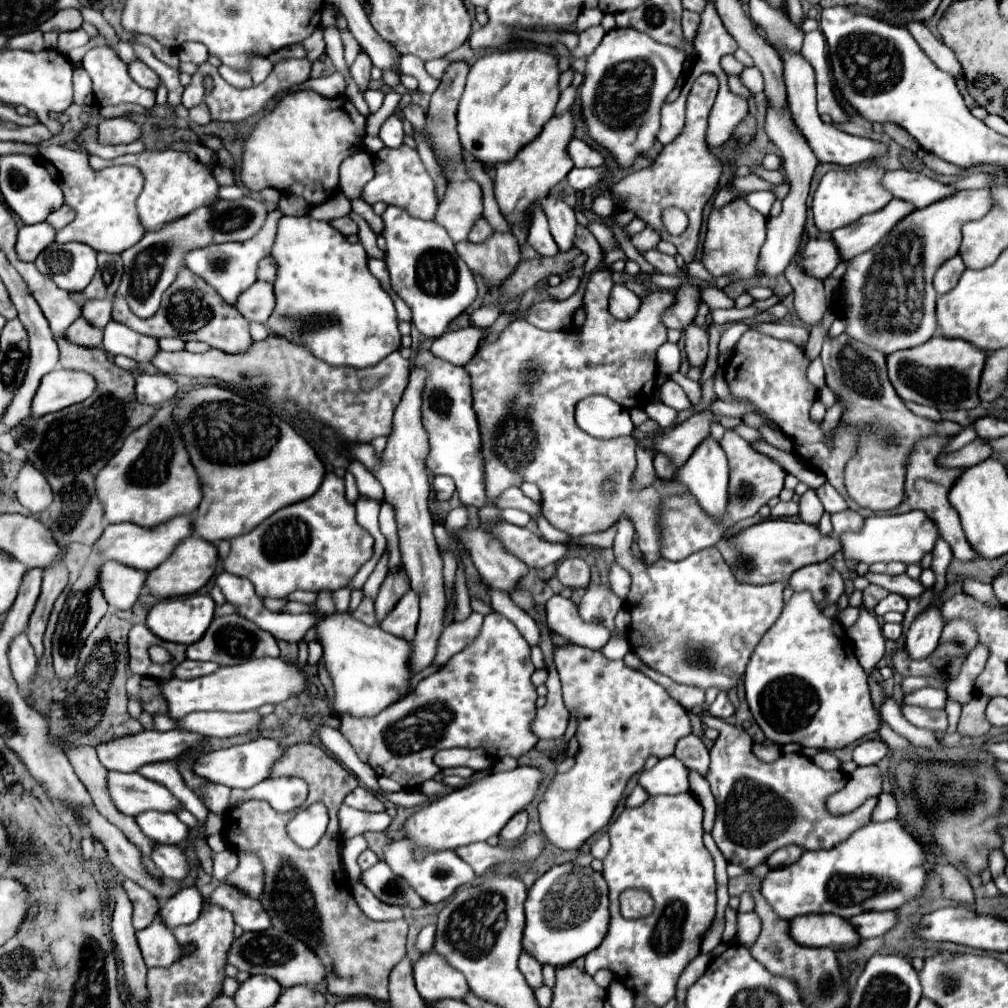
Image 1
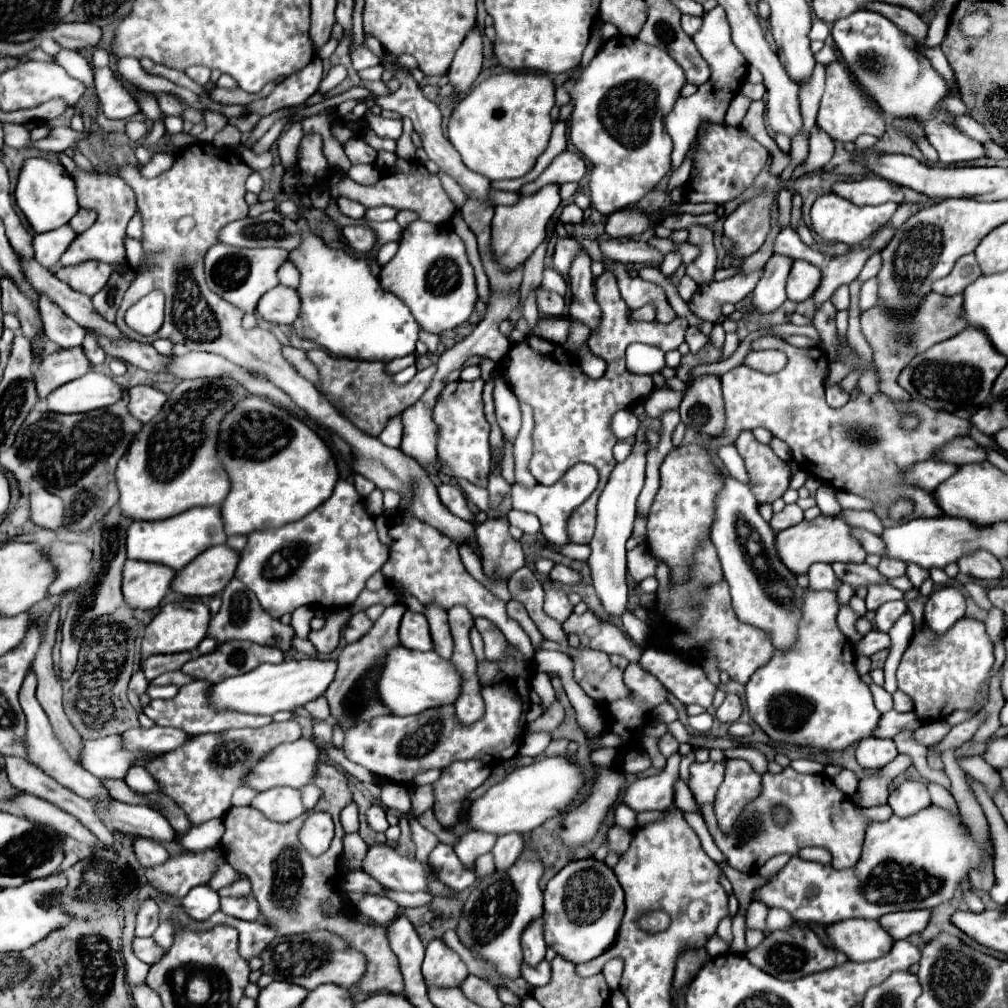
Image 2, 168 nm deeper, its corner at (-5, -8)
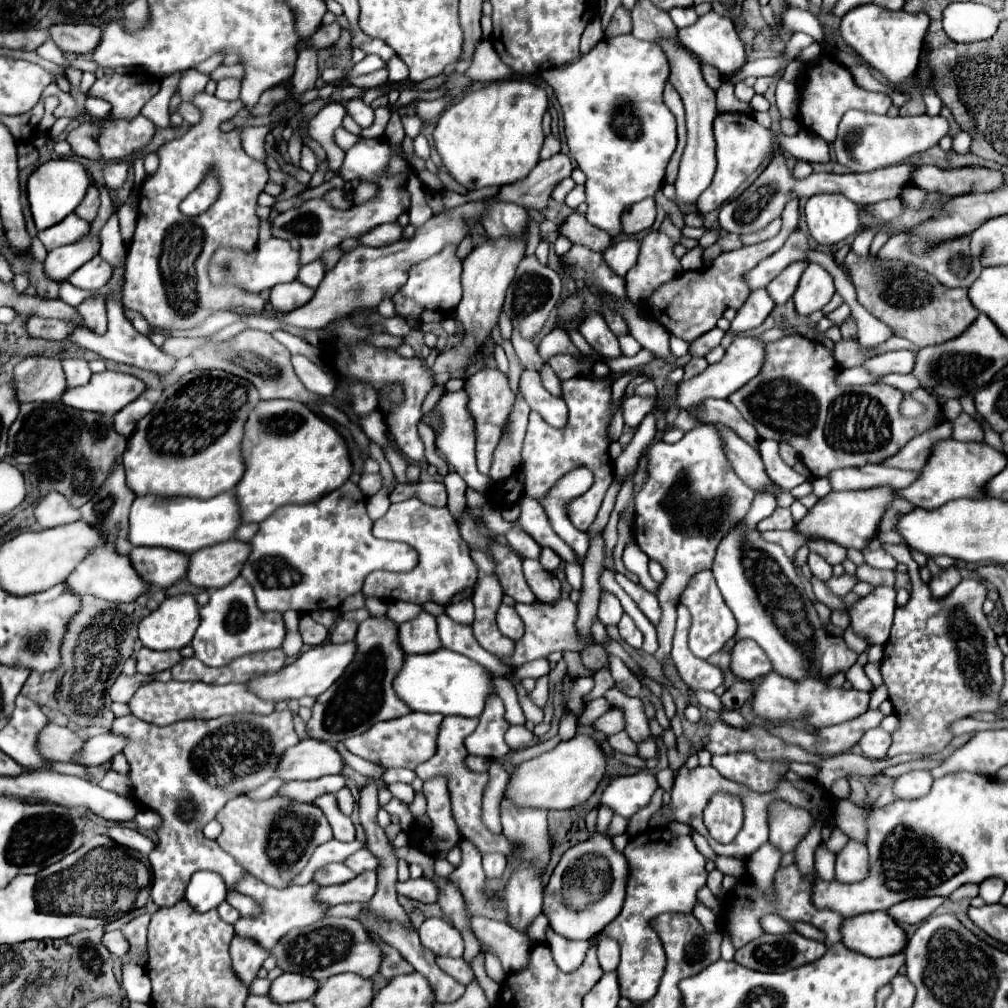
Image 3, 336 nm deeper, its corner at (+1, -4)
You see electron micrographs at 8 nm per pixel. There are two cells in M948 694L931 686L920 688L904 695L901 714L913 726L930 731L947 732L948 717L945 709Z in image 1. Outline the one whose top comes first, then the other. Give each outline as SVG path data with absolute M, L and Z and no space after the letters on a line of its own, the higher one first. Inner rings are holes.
M931 686L920 688L913 693L904 695L902 703L903 705L921 706L934 710L945 709L946 699L948 694L944 690L939 688L931 688Z
M902 704L901 714L913 726L925 728L933 732L936 732L936 730L943 733L947 732L949 723L946 709L932 710L927 707Z

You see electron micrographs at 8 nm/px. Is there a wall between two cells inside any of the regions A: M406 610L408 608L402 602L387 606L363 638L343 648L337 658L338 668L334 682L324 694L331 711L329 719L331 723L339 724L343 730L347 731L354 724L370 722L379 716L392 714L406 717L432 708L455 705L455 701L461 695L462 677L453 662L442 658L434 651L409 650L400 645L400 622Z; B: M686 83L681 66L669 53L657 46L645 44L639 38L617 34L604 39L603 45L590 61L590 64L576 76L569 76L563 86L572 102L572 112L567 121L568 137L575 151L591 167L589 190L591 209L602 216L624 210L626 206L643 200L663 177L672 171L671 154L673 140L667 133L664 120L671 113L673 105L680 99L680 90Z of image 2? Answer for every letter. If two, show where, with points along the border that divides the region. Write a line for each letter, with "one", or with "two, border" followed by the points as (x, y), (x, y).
A: two, border (400, 645), (394, 646), (383, 657), (383, 664), (376, 684), (378, 696), (391, 713)
B: one

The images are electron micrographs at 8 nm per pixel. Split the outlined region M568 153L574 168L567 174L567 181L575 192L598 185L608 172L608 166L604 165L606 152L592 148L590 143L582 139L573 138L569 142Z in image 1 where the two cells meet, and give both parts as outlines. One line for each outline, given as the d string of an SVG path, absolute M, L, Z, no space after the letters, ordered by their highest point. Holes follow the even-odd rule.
M573 138L568 145L569 157L575 168L597 167L605 164L606 152L592 148L590 143Z
M602 165L597 167L572 168L567 174L569 186L575 192L583 192L584 189L598 185L603 180L604 174L608 172L608 166Z

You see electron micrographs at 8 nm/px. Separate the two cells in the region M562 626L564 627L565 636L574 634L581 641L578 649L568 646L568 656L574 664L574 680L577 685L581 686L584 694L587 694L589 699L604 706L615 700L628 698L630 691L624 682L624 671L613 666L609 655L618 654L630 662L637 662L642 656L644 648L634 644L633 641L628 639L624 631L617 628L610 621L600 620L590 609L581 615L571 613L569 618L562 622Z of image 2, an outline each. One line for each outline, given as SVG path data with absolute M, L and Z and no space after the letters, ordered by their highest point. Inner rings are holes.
M590 609L581 615L571 613L562 626L565 636L577 635L583 647L604 652L605 655L618 654L630 662L637 662L642 656L644 648L634 644L624 631L610 621L600 620Z
M580 645L578 649L568 646L568 656L574 664L574 680L589 699L606 706L630 696L623 669L613 666L609 655Z

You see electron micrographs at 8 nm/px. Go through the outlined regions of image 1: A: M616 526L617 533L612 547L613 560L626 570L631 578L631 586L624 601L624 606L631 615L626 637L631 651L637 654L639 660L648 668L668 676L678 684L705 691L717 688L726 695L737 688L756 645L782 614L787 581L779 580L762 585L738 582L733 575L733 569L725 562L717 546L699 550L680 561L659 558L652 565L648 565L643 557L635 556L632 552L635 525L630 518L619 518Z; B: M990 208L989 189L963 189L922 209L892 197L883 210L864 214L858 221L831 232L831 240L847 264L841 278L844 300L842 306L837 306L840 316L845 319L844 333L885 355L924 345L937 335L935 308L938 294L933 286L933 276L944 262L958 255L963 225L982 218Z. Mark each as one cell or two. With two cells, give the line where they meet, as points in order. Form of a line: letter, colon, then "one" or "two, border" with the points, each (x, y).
A: one
B: two, border (917, 209), (901, 218), (878, 243), (845, 261)

